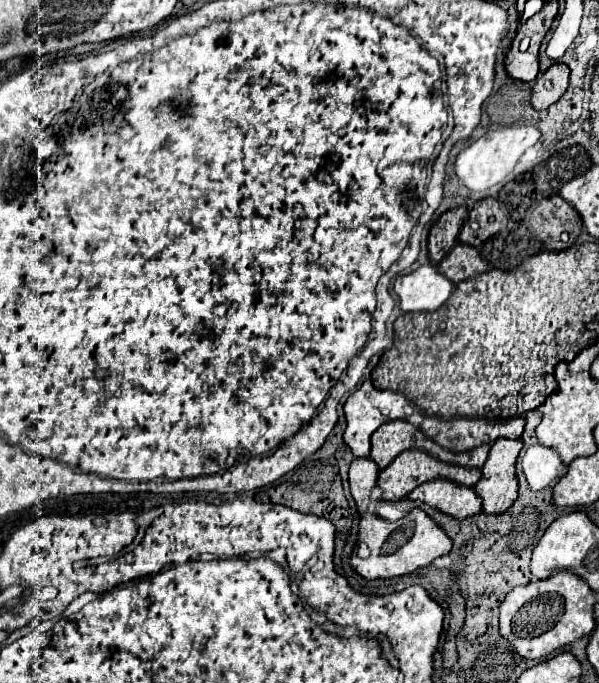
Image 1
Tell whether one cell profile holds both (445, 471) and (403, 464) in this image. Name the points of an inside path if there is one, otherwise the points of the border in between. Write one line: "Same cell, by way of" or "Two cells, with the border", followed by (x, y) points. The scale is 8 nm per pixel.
Same cell, by way of (409, 458)

